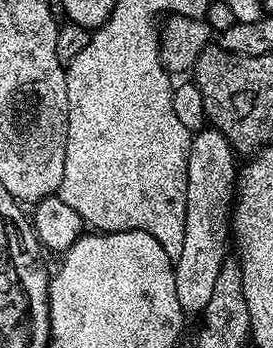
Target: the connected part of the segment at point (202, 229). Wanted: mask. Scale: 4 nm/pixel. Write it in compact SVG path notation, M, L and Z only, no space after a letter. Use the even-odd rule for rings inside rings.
M215 128L207 129L197 129L192 135L186 168L186 232L182 236L182 256L174 259L174 288L178 292L178 304L182 304L184 313L188 316L199 316L206 308L206 304L210 304L210 296L214 296L214 283L218 281L218 272L222 272L229 257L230 223L238 181L238 158L232 145L222 131Z

